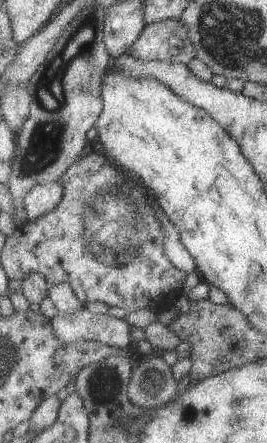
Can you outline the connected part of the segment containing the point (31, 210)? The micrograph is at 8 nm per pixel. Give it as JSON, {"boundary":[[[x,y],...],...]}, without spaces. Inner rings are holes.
{"boundary":[[[61,180],[35,185],[24,200],[24,209],[28,216],[26,224],[57,208],[63,195],[64,186]]]}

